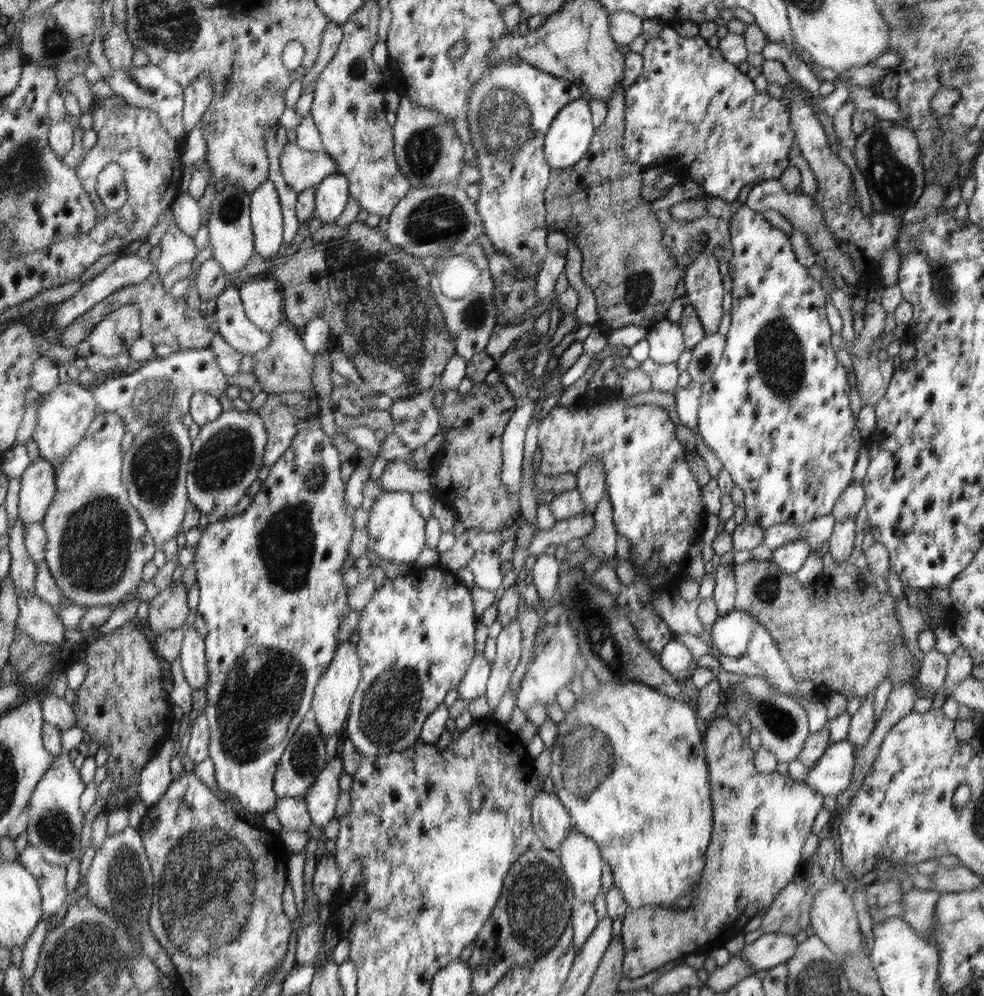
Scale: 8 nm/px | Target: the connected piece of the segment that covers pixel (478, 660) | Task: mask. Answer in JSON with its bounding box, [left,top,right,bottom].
[457,654,491,702]

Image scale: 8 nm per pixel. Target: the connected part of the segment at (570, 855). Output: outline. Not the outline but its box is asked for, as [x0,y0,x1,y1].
[558,826,605,905]

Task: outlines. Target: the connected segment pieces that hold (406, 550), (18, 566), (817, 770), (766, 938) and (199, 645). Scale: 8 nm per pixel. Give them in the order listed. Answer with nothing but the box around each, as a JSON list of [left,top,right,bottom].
[[364,491,426,566],[8,517,36,596],[805,739,855,797],[738,932,798,973],[180,625,208,690]]

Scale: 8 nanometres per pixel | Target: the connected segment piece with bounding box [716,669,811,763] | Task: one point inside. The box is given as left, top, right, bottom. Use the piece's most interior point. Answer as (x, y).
(783, 725)

